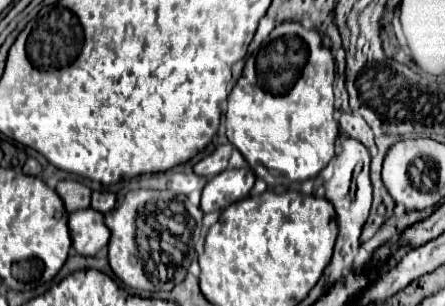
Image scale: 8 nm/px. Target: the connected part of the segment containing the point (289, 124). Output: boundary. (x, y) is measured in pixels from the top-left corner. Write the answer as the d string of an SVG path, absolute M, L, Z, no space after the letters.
M293 21L287 25L277 25L271 31L261 49L255 53L255 63L253 57L247 59L243 75L233 85L227 99L227 139L241 151L255 175L267 185L283 183L287 187L291 183L315 177L335 157L337 121L333 119L333 79L335 61L331 51L321 43L321 37L315 31L307 31L301 23Z

